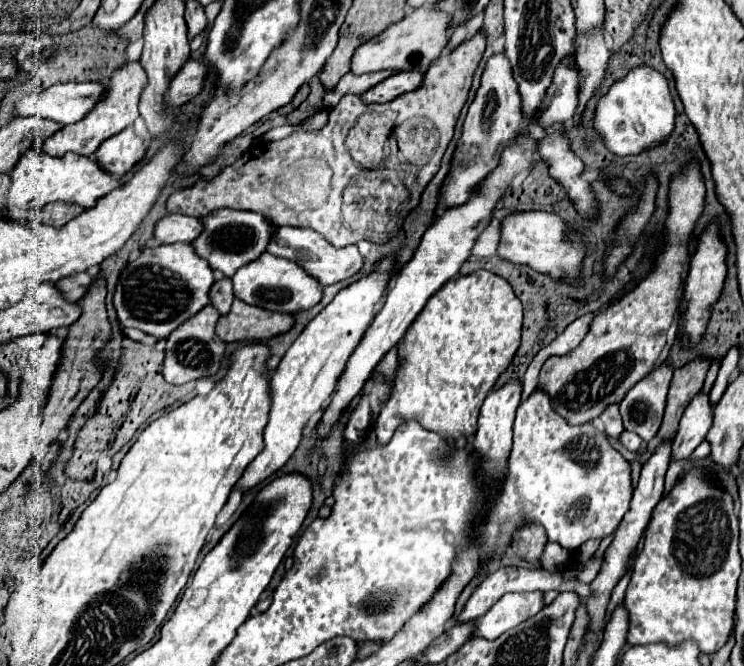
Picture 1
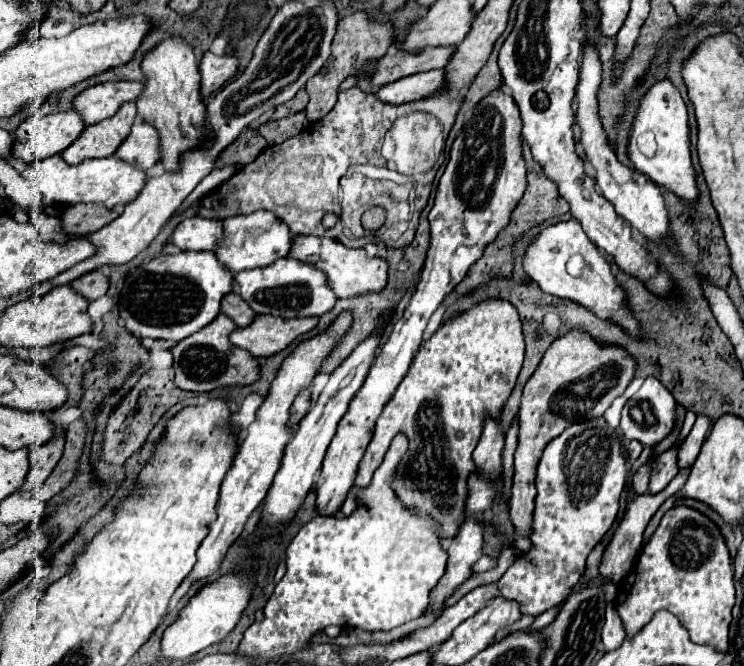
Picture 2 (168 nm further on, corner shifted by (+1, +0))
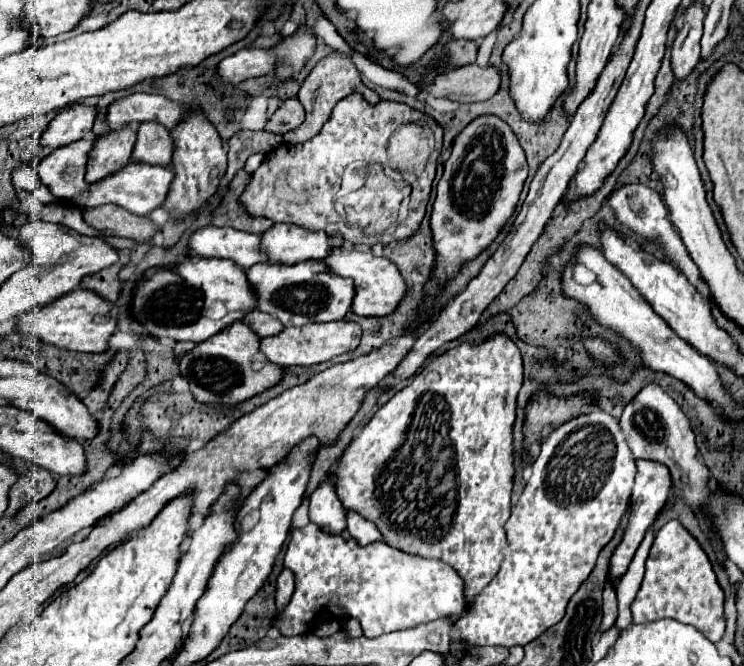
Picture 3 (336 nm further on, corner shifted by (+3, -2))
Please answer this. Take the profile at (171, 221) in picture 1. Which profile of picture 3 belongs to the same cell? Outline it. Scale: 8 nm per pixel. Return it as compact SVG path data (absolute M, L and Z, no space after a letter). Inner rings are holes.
M206 225L190 235L188 249L200 257L232 259L244 269L266 261L266 255L260 249L260 237L232 227Z

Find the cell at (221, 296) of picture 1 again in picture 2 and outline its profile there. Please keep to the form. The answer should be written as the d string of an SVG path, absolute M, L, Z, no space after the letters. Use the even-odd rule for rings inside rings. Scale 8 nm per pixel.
M230 293L222 299L222 313L228 315L238 327L250 325L256 317L256 313L250 309L250 305L236 293Z

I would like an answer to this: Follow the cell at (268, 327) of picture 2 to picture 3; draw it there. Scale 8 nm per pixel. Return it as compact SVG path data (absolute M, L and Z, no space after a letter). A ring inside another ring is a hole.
M340 321L340 323L318 323L318 325L302 325L302 327L284 327L280 335L260 339L260 353L274 365L290 367L290 365L314 365L328 361L340 353L356 349L360 343L360 327L356 323Z

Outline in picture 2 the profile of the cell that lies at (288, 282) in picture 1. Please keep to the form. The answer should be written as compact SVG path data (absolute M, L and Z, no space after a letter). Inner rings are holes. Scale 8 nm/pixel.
M284 257L262 269L246 269L234 275L236 289L250 307L260 315L276 317L320 317L336 305L338 297L330 289L326 275L314 265L306 265L298 259Z

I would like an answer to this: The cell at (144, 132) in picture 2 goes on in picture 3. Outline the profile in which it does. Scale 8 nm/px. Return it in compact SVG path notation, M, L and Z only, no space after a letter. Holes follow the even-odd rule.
M152 121L140 123L136 147L132 149L132 161L164 167L170 165L172 151L174 145L166 127L160 127L160 123L152 123Z

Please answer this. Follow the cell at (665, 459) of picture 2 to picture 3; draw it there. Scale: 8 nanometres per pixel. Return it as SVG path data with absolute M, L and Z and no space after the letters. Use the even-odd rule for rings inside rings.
M636 459L636 469L638 471L636 471L636 483L634 483L634 491L632 491L632 515L630 515L630 521L628 521L628 527L624 531L624 537L622 537L620 545L616 547L616 551L610 559L610 571L608 573L610 573L612 579L620 579L626 573L626 569L628 569L628 565L630 565L630 561L632 561L632 557L634 557L634 553L636 553L636 549L638 549L638 545L640 545L640 541L646 533L646 529L652 525L654 517L658 515L658 511L664 507L668 495L672 493L672 477L668 475L668 469L662 463Z

